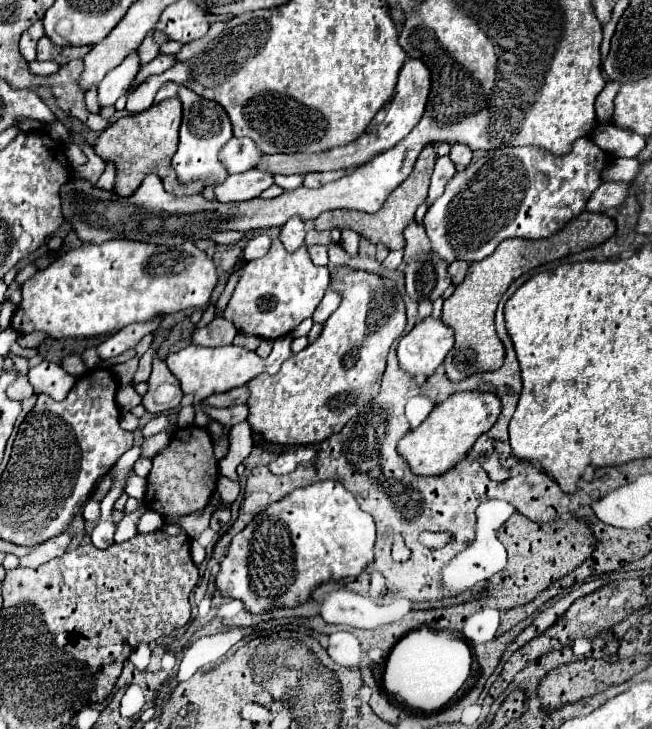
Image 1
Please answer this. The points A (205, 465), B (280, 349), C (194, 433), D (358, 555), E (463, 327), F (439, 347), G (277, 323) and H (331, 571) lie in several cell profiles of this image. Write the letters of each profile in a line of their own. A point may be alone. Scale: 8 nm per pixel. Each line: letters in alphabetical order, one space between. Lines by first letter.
A C
B
D H
E
F
G

